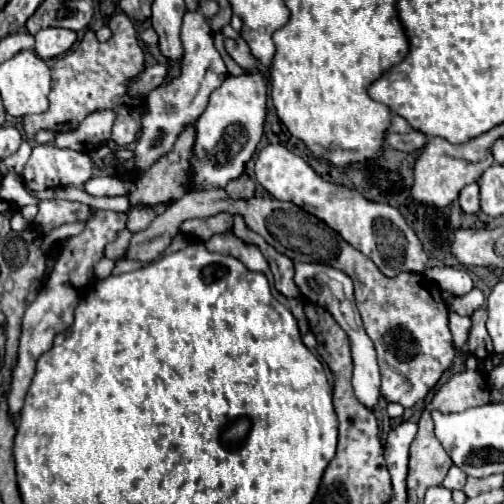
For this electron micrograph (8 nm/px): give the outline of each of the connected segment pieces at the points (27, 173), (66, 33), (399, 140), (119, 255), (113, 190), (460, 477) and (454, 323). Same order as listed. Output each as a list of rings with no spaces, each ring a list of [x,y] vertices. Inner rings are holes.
[[[52,143],[36,145],[22,171],[24,185],[30,191],[52,187],[82,187],[92,177],[92,159],[86,153],[58,149]]]
[[[48,27],[48,29],[42,29],[36,33],[36,45],[34,45],[34,51],[40,59],[52,59],[52,57],[58,57],[62,53],[66,53],[74,41],[76,41],[76,33],[70,31],[70,29],[54,29],[54,27]]]
[[[412,131],[412,133],[406,133],[406,135],[396,135],[396,133],[388,133],[386,135],[386,143],[398,151],[406,151],[406,153],[412,153],[412,151],[420,151],[426,143],[428,143],[428,137],[420,131]]]
[[[128,229],[120,231],[120,235],[116,237],[116,241],[112,241],[112,243],[106,247],[106,257],[108,257],[108,259],[114,259],[114,261],[124,259],[124,257],[126,257],[126,253],[128,253],[130,237],[132,237],[132,233],[130,233]]]
[[[118,175],[110,177],[92,177],[86,185],[84,191],[94,197],[106,197],[106,195],[128,195],[128,181],[124,181]]]
[[[452,465],[442,485],[444,485],[446,489],[454,491],[454,489],[464,489],[464,483],[466,483],[466,473],[464,473],[462,469],[458,469],[456,465]]]
[[[450,313],[450,331],[454,335],[454,345],[462,347],[468,339],[468,331],[472,327],[470,317],[462,317],[458,313]]]

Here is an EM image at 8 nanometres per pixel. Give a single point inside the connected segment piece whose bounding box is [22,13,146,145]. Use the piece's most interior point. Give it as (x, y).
(95, 75)

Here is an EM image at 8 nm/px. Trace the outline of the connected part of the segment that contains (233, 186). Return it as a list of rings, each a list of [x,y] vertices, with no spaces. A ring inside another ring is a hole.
[[[242,173],[236,181],[230,181],[224,191],[228,193],[228,197],[232,199],[248,199],[248,197],[254,197],[254,191],[256,191],[256,183],[246,175]]]

